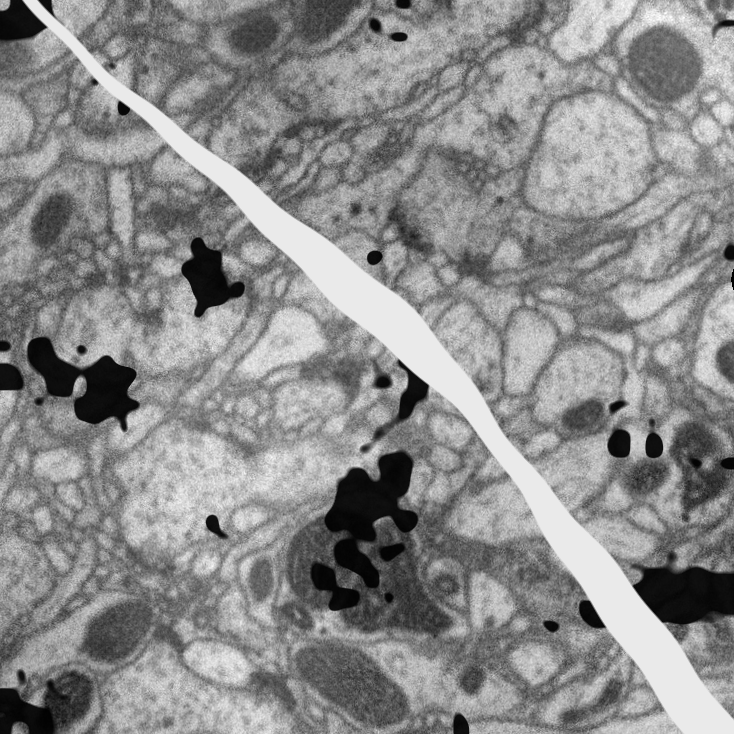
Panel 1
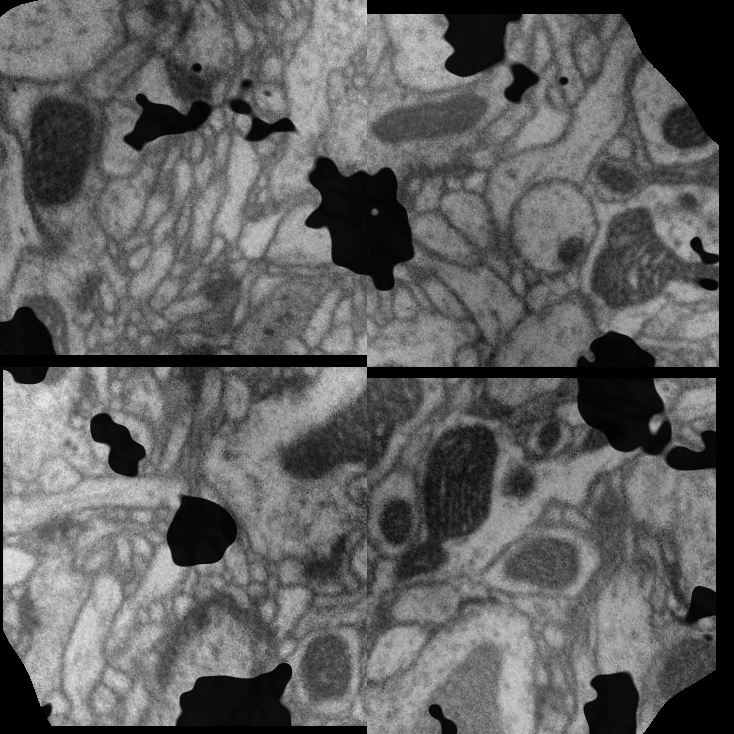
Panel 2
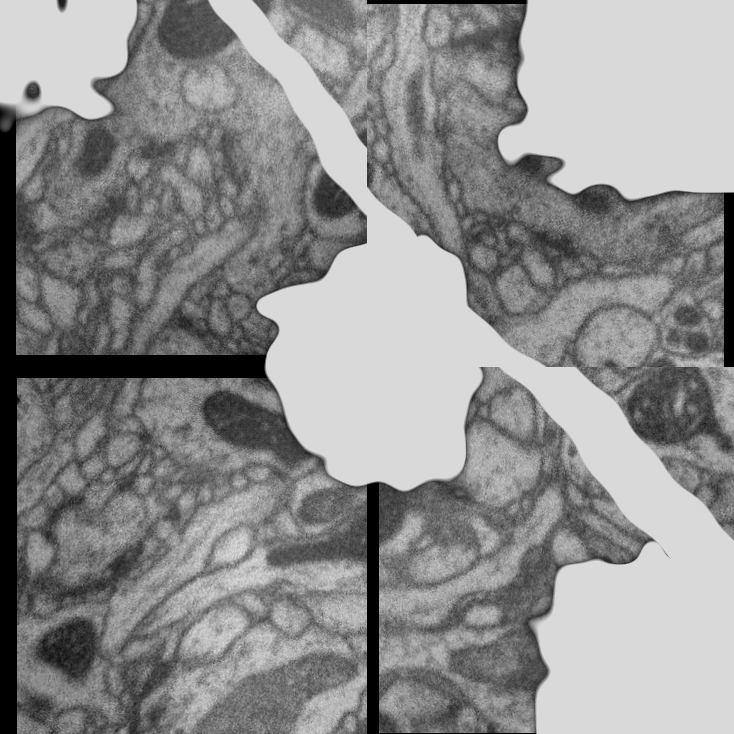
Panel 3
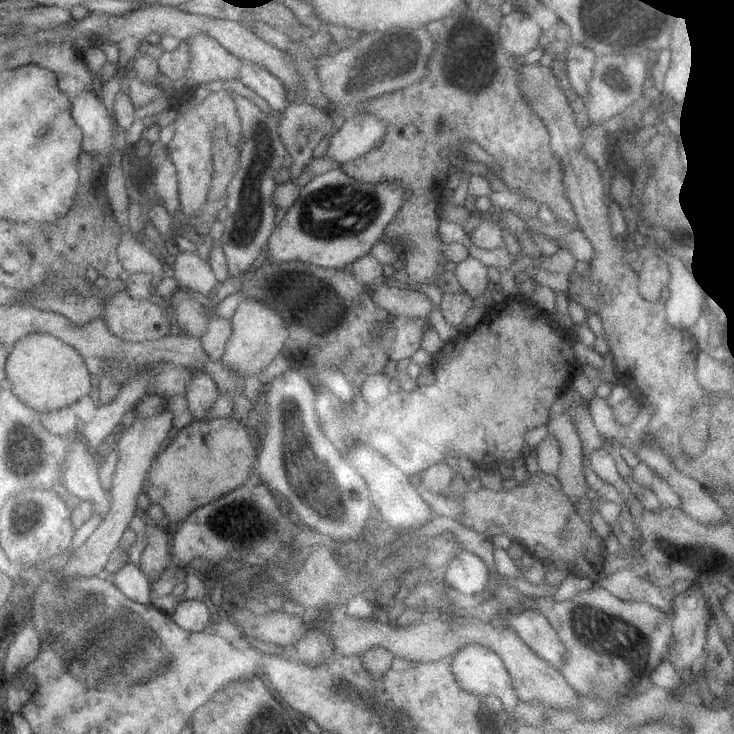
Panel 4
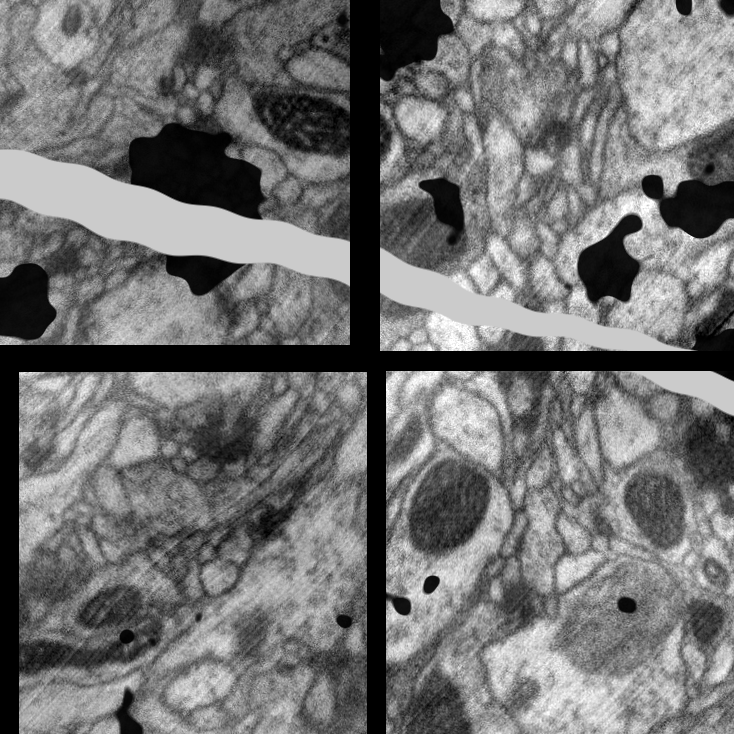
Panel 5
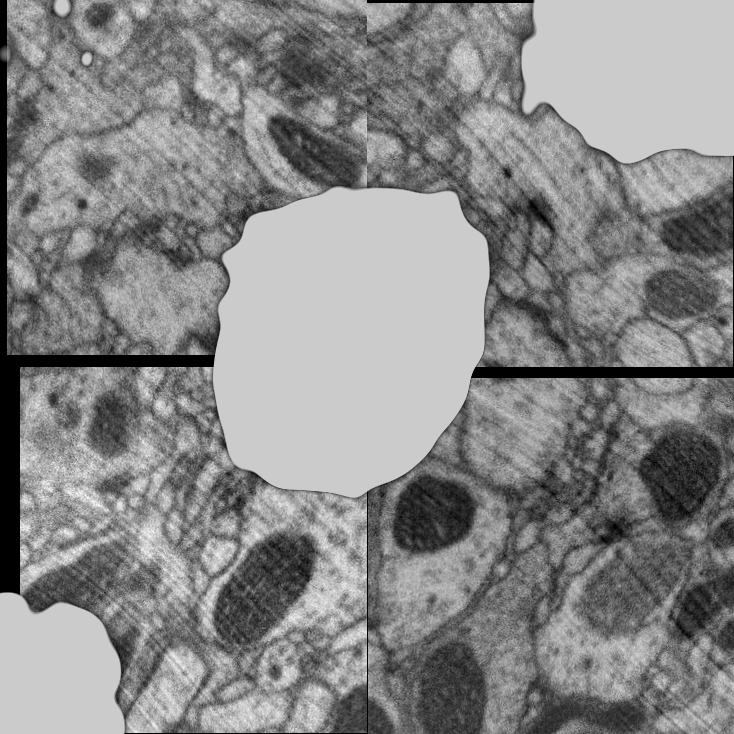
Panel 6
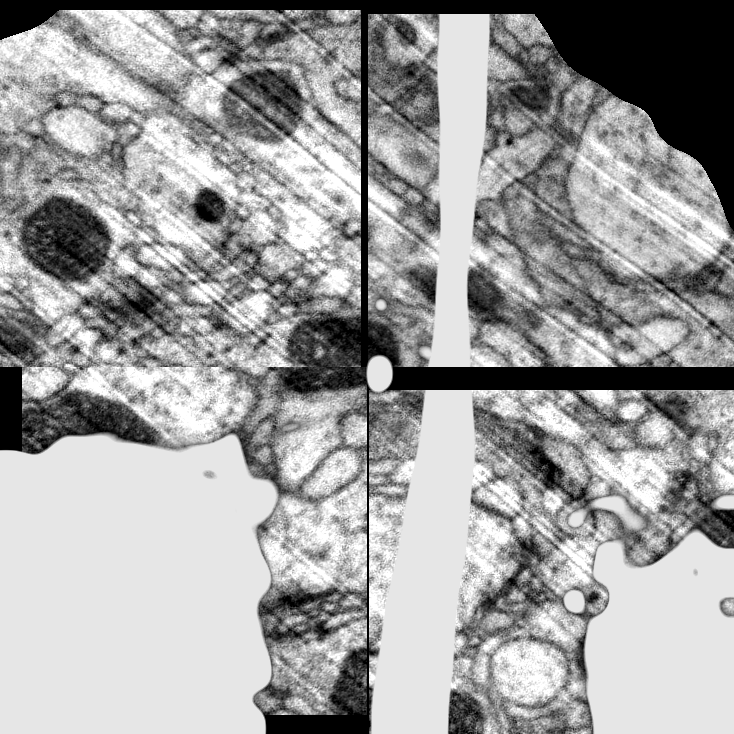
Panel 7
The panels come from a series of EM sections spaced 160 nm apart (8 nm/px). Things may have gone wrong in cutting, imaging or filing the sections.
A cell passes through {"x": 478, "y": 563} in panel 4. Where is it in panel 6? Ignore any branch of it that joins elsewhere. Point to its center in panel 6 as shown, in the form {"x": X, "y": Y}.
{"x": 217, "y": 554}

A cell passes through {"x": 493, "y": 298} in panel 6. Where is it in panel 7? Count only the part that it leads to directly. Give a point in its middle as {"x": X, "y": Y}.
{"x": 503, "y": 495}

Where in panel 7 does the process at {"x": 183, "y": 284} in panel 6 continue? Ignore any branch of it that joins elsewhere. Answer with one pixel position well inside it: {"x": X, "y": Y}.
{"x": 191, "y": 198}

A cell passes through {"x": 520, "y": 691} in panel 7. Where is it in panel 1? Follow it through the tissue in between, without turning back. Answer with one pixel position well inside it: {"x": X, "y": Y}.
{"x": 576, "y": 391}

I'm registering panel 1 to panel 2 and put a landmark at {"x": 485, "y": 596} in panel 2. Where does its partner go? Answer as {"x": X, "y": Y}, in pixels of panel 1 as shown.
{"x": 297, "y": 670}

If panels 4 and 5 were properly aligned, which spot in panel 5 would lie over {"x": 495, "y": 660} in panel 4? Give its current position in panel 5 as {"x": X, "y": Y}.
{"x": 208, "y": 654}

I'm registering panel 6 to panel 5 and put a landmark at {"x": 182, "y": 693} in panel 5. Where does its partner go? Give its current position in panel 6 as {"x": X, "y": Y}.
{"x": 185, "y": 666}

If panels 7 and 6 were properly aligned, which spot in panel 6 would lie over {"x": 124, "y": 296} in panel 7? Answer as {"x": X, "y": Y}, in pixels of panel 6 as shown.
{"x": 191, "y": 407}

